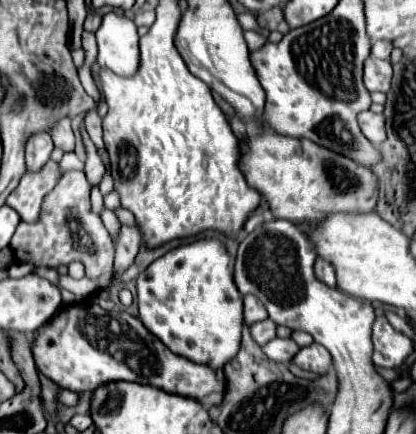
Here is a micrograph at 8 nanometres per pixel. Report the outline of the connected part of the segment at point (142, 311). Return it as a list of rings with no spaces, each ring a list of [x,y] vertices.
[[[217,240],[179,246],[157,258],[137,278],[139,318],[171,352],[221,370],[237,352],[243,328],[243,298],[233,282],[231,260]]]

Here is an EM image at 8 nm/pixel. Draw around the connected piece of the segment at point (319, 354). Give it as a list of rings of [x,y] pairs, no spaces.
[[[313,342],[311,346],[301,348],[301,350],[295,354],[293,362],[295,362],[299,368],[309,370],[309,372],[315,372],[315,374],[319,374],[319,376],[325,376],[325,374],[329,372],[329,368],[331,368],[331,358],[329,358],[327,348],[321,346],[321,344],[317,344],[317,342]]]

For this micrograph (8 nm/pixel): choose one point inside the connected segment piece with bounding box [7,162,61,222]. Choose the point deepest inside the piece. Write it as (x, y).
(26, 198)

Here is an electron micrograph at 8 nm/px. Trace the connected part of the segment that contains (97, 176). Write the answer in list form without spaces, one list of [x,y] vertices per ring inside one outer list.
[[[81,124],[81,136],[83,136],[83,146],[85,146],[85,154],[87,154],[87,160],[85,160],[85,176],[91,184],[99,184],[101,182],[101,176],[103,176],[103,164],[101,164],[101,158],[97,154],[97,148],[93,146],[93,142],[89,140],[89,134],[85,132],[85,126]]]

